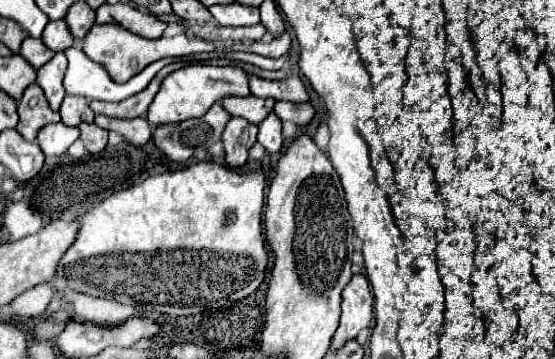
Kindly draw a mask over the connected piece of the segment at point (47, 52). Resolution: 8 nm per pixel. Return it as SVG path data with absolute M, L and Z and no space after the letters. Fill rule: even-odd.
M26 38L22 42L22 48L20 48L20 54L30 62L30 66L34 70L42 68L46 62L50 62L54 58L56 52L52 52L50 48L46 48L40 38Z

